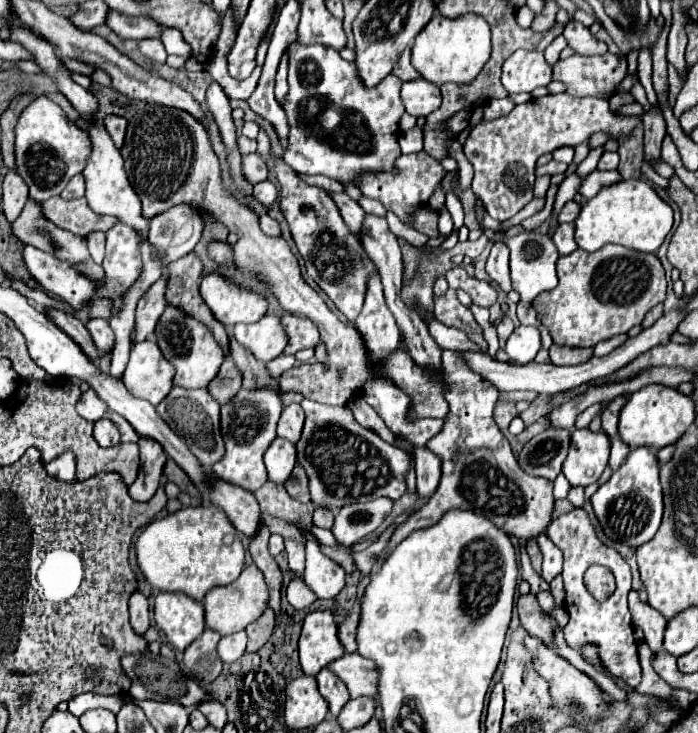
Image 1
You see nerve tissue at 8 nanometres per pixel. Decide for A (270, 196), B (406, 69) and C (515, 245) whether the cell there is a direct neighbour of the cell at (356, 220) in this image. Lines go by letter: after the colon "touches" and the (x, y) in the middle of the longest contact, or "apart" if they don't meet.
A: apart
B: apart
C: apart

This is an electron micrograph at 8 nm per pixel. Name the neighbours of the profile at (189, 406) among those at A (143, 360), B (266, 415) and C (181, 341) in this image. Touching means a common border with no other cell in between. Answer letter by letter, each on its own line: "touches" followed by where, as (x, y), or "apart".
A: touches (164, 397)
B: touches (224, 440)
C: touches (189, 388)

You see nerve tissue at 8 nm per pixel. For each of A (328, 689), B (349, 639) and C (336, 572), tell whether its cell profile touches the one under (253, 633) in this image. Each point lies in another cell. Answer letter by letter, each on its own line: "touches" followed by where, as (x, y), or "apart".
A: apart
B: apart
C: apart

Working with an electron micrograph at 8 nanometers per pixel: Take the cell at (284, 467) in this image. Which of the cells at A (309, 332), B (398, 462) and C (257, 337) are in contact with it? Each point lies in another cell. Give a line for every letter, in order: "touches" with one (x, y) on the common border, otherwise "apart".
A: apart
B: touches (296, 453)
C: apart

